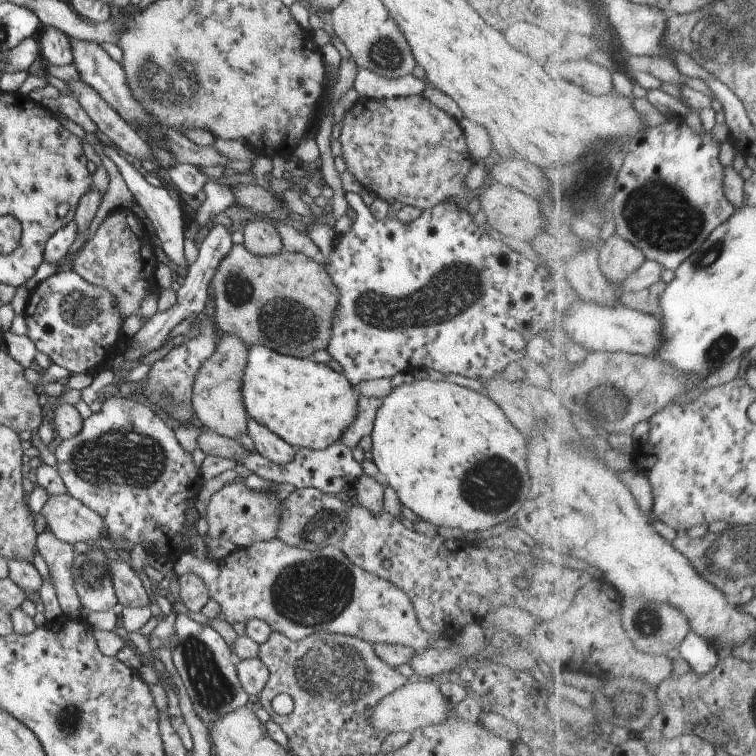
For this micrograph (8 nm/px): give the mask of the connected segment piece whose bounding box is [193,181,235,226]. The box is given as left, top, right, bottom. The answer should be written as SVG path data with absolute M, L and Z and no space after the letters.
M208 181L203 184L201 190L205 199L197 208L195 218L193 218L193 222L197 226L205 226L209 220L213 221L217 214L220 214L235 202L233 186Z

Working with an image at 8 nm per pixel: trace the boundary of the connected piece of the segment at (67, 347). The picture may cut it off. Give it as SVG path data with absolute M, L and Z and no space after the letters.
M57 271L41 280L28 294L26 307L22 313L27 325L26 336L31 340L35 349L47 355L52 364L62 367L73 374L93 374L100 358L105 358L107 350L115 344L121 333L121 324L124 319L119 316L115 308L115 298L107 290L99 286L92 286L85 282L74 271Z

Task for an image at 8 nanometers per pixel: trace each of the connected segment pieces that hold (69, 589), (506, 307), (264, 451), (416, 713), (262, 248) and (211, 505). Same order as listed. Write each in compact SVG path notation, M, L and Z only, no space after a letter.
M50 531L36 537L36 552L46 565L57 602L63 613L71 614L80 608L80 601L73 587L71 568L75 553L71 544L60 542Z
M345 193L345 200L353 210L354 220L347 234L338 236L329 252L328 262L322 262L325 274L331 278L337 288L337 306L333 314L333 324L329 330L329 338L325 351L331 359L342 368L345 380L356 389L359 382L375 378L391 378L397 373L412 372L414 369L430 368L444 374L458 374L471 380L485 381L493 376L501 375L510 363L518 363L525 356L524 349L528 341L535 336L550 336L555 333L552 327L556 321L564 327L569 308L577 300L577 293L567 285L566 271L554 271L546 263L541 263L541 257L526 256L513 252L501 238L492 239L487 236L482 226L475 226L472 216L467 214L463 203L441 202L432 208L421 211L420 216L411 223L399 222L391 214L383 220L375 220L363 204L360 194Z
M248 419L246 434L249 435L251 442L255 445L257 454L265 460L269 460L270 463L285 466L287 462L293 460L295 448L283 442L275 434L271 434L269 430L265 430L265 426L259 426L257 422Z
M416 679L416 681L408 681L400 688L385 694L371 708L369 714L369 726L373 726L375 730L385 730L388 733L397 731L409 732L415 728L423 728L429 724L441 724L447 720L447 712L450 710L447 699L439 690L439 680L436 679Z
M253 220L243 229L242 246L255 256L270 256L278 254L282 249L281 238L275 224Z
M232 482L222 486L211 495L203 519L208 525L205 532L208 540L229 541L236 548L247 547L253 542L264 542L275 539L275 530L279 524L279 504L282 495L255 492L245 488L243 482Z

